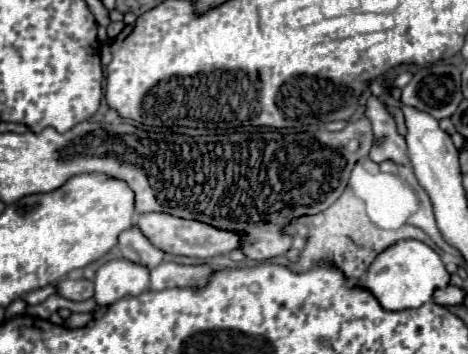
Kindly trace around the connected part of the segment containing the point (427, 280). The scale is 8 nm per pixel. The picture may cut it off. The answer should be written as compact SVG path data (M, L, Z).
M399 241L387 251L383 251L367 271L367 277L359 281L361 287L367 287L387 311L417 309L423 303L433 299L433 291L449 285L449 273L441 257L421 241Z

